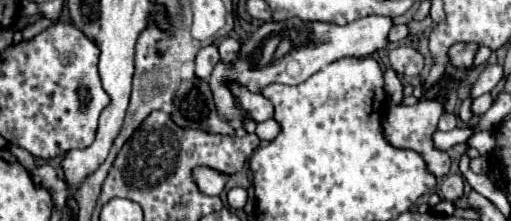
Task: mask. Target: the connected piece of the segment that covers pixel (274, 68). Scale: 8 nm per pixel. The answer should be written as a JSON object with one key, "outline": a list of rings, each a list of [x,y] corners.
{"outline":[[[366,16],[346,26],[308,24],[304,20],[284,20],[284,22],[262,24],[246,42],[242,42],[240,58],[236,62],[232,64],[218,62],[216,68],[212,70],[210,88],[214,94],[216,110],[222,116],[222,120],[240,122],[246,128],[246,132],[254,132],[256,124],[246,116],[242,108],[238,108],[236,98],[230,90],[230,84],[238,82],[256,94],[262,92],[262,88],[272,82],[302,84],[312,74],[316,74],[324,64],[330,64],[346,56],[364,58],[364,56],[374,54],[380,48],[386,48],[388,46],[386,36],[390,28],[392,28],[392,20],[384,16]]]}

